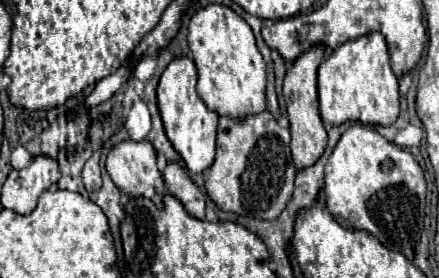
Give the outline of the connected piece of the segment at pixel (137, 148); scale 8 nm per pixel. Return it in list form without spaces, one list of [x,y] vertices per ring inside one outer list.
[[[122,141],[122,143],[118,143],[106,159],[106,171],[112,177],[114,185],[120,191],[124,191],[126,195],[130,195],[132,199],[146,197],[146,199],[154,201],[158,207],[162,207],[166,187],[164,187],[164,181],[162,181],[158,167],[156,167],[156,151],[148,141]]]

